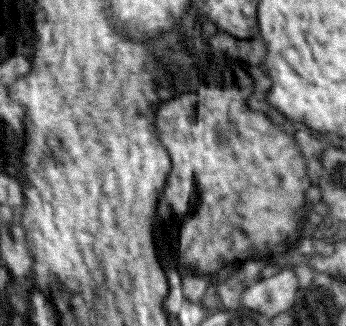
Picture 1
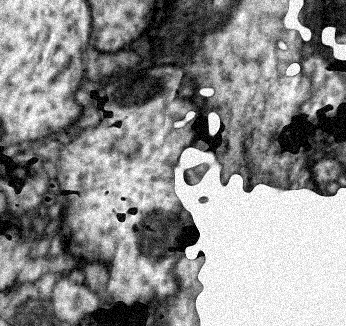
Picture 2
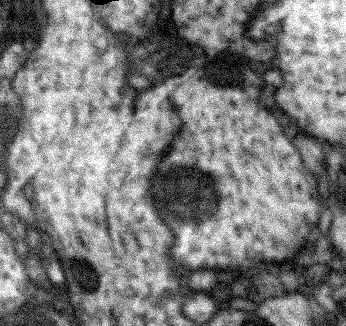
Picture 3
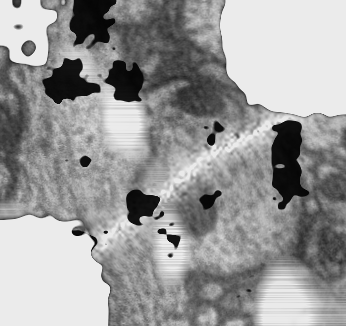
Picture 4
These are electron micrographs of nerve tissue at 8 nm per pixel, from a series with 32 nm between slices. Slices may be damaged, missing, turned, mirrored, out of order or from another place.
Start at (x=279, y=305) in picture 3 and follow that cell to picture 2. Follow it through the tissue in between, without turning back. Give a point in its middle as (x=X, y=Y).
(x=68, y=303)

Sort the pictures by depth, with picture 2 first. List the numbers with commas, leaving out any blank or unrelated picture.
2, 1, 4, 3

